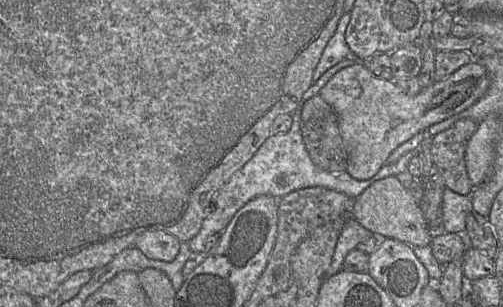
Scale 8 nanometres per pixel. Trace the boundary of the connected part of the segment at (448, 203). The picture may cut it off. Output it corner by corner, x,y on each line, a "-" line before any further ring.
445,188
442,202
442,229
445,233
466,231
466,216
473,210
470,196

